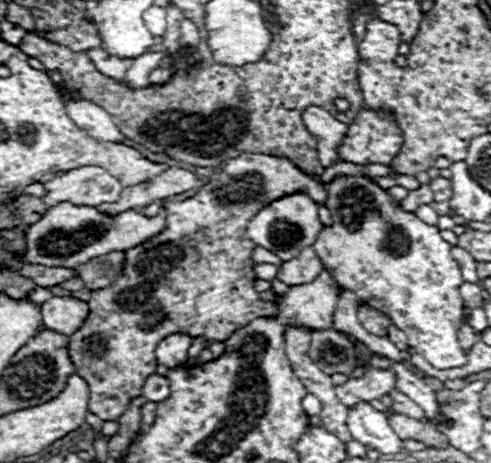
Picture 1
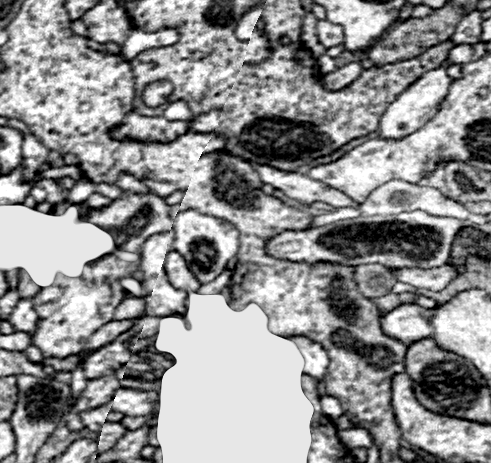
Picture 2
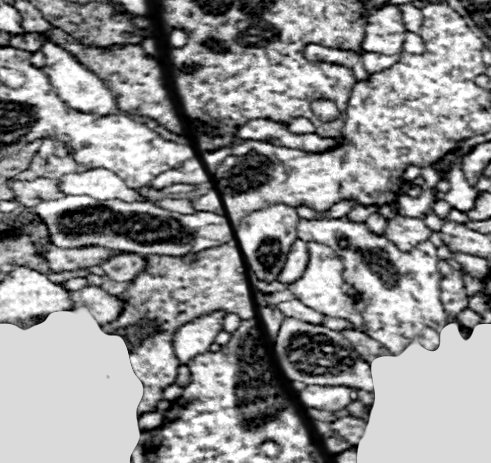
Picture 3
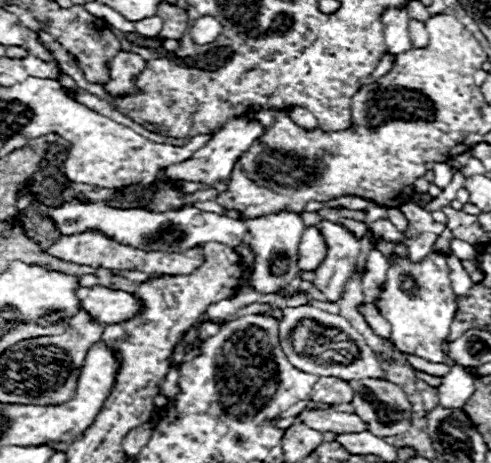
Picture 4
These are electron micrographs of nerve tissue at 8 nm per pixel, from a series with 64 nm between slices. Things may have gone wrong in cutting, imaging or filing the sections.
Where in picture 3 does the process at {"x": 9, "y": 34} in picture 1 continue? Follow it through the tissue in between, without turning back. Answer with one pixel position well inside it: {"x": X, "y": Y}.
{"x": 31, "y": 42}

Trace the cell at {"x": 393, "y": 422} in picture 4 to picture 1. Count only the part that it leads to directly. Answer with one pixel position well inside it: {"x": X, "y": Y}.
{"x": 401, "y": 404}

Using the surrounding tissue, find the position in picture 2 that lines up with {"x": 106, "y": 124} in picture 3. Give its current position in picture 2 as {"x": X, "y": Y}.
{"x": 391, "y": 140}

